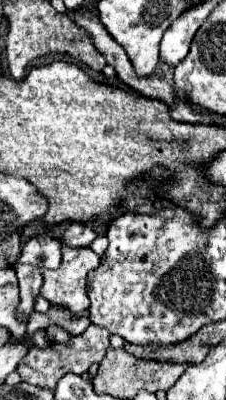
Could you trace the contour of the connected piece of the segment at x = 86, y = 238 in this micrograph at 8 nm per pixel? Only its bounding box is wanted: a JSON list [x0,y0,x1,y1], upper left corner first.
[61,224,97,248]

